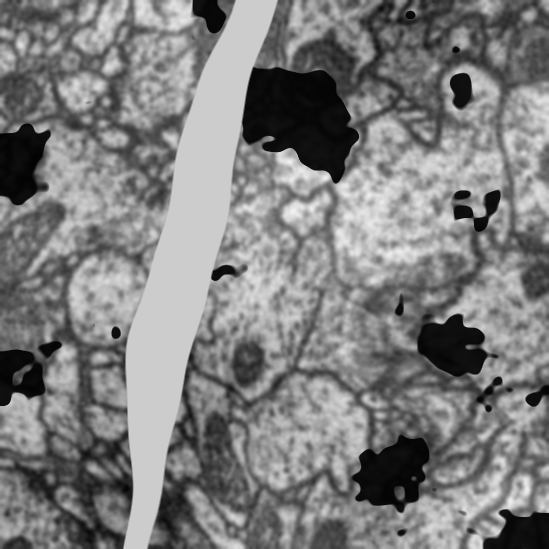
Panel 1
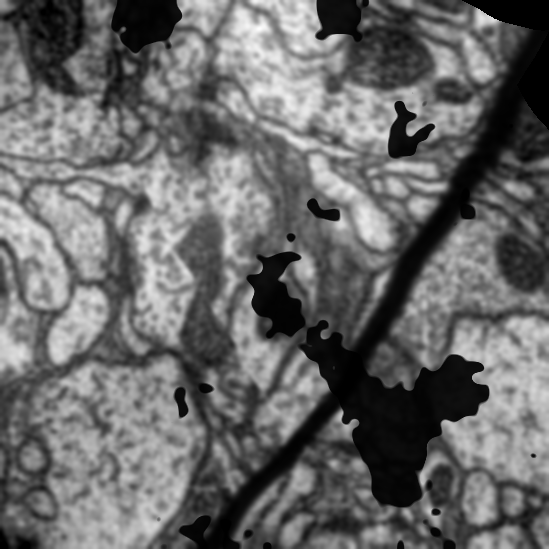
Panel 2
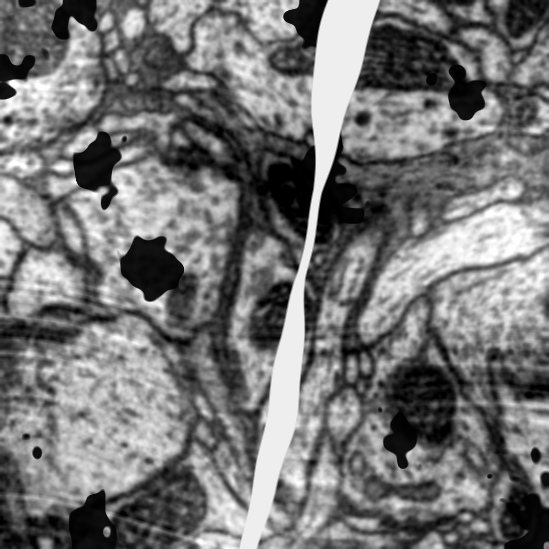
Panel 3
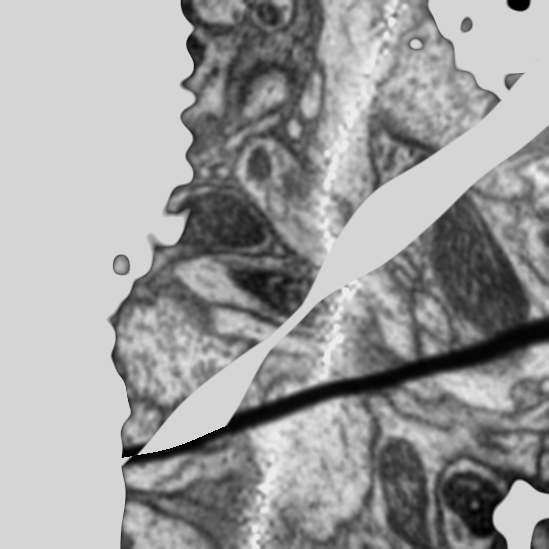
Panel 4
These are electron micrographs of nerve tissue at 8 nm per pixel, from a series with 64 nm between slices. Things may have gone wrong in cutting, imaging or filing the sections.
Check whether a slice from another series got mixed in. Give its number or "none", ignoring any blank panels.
1

